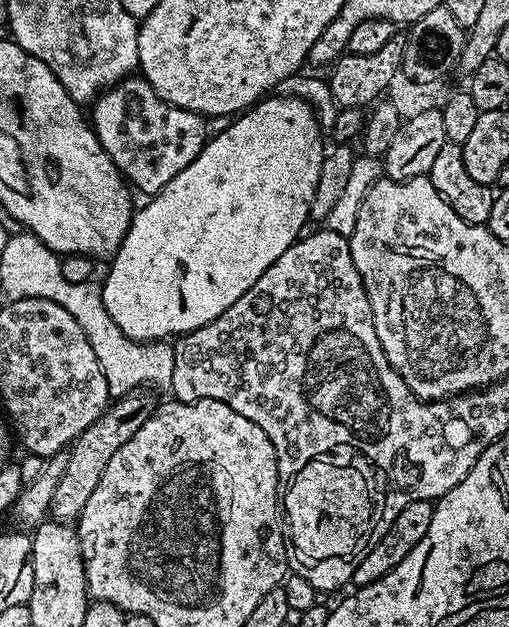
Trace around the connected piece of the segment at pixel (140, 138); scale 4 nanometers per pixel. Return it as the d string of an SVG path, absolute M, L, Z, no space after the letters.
M136 74L101 92L91 108L90 127L96 131L98 142L102 142L114 166L137 193L155 194L163 190L198 158L210 139L205 117L167 104L147 80Z

